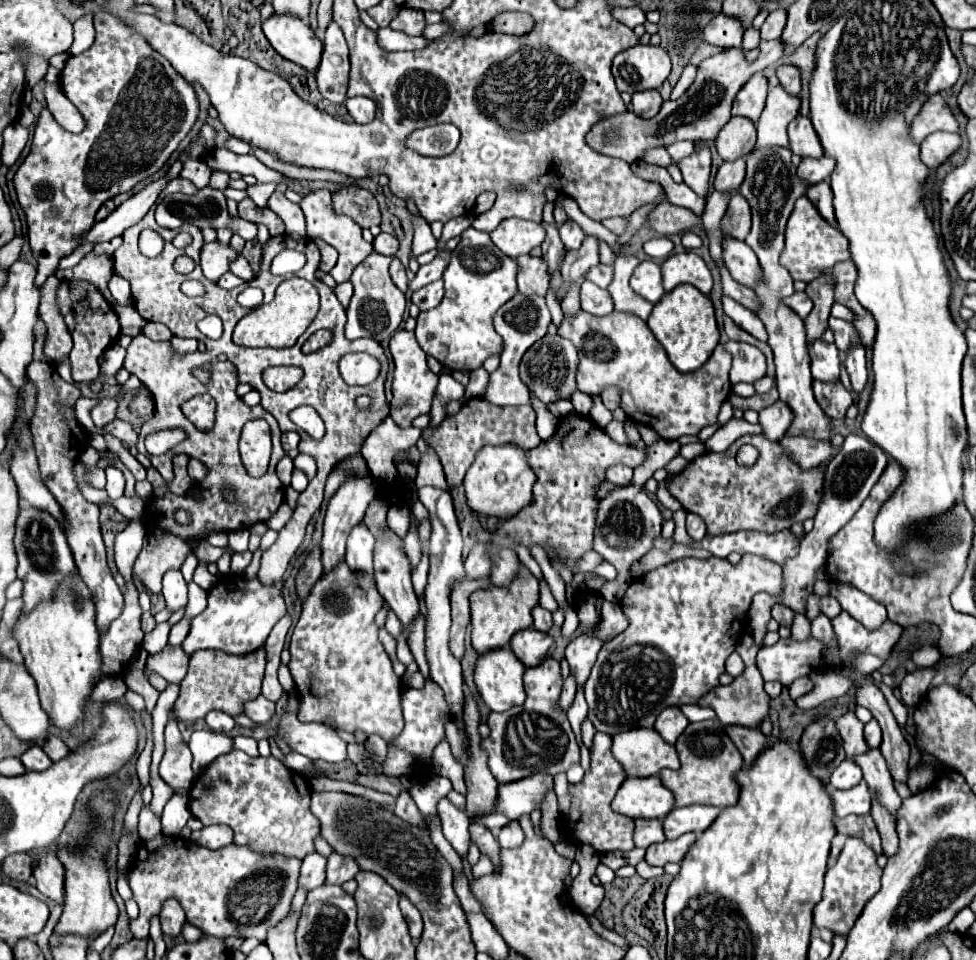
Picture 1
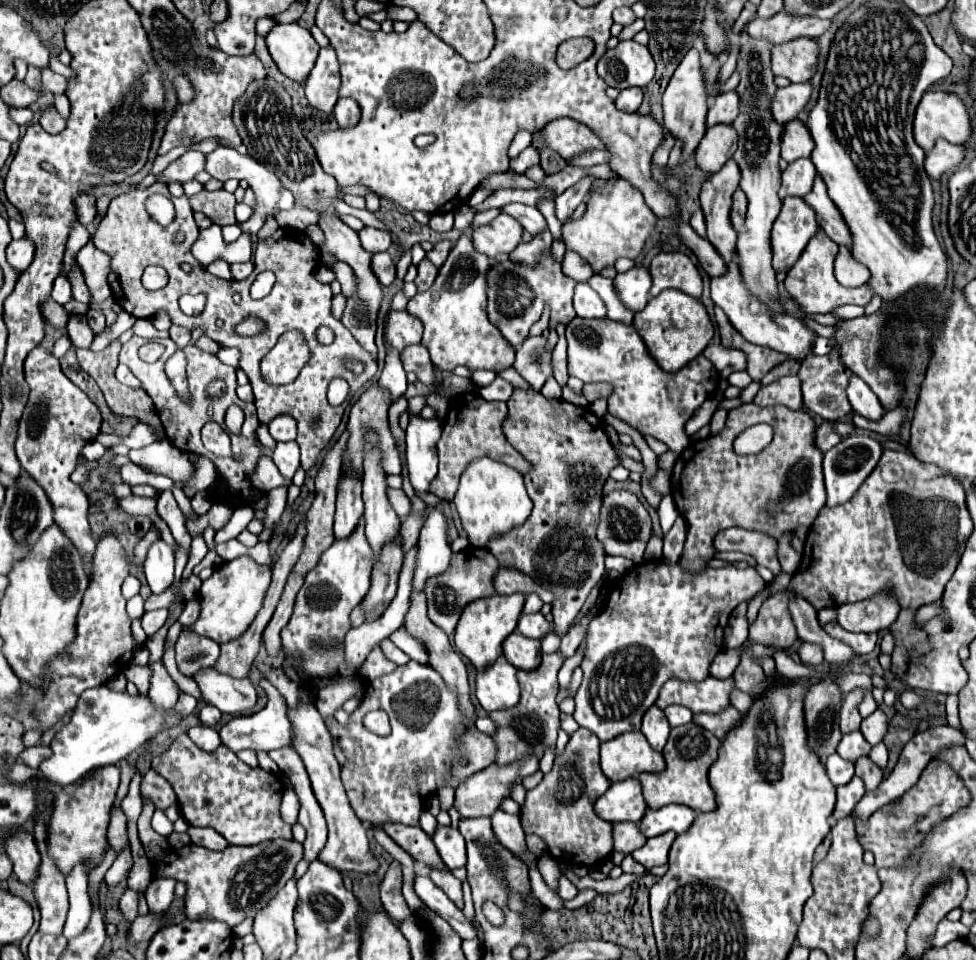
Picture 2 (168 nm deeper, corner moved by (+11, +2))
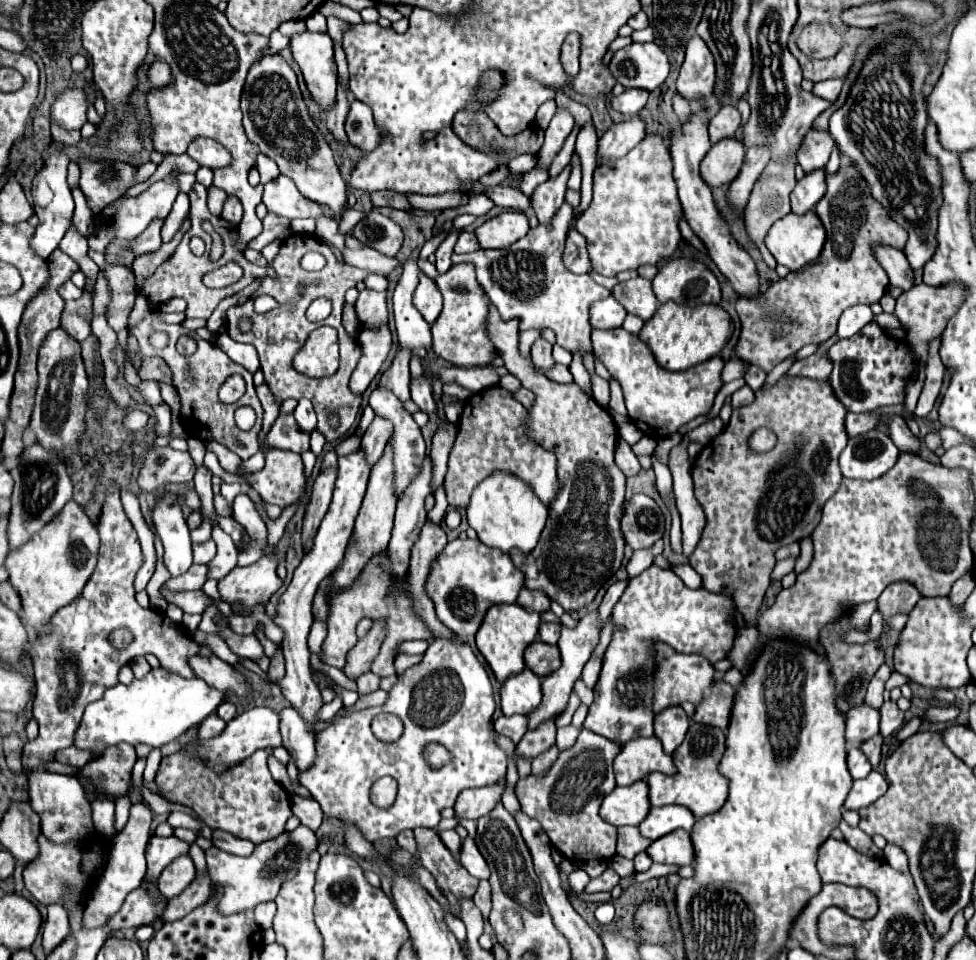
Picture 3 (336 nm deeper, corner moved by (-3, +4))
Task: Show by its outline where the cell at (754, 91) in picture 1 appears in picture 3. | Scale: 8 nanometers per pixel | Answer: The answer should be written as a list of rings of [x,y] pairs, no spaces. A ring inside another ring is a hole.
[[[724,106],[720,112],[710,120],[710,142],[716,144],[724,138],[732,138],[740,126],[740,112],[734,106]]]

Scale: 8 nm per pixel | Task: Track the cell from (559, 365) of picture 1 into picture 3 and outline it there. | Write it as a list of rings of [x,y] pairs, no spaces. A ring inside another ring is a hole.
[[[538,338],[532,344],[532,362],[536,368],[540,370],[550,370],[554,366],[554,358],[552,358],[552,344]]]

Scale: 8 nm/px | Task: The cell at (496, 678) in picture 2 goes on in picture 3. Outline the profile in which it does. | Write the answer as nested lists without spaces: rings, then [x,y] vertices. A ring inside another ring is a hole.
[[[526,668],[520,674],[510,676],[502,684],[500,696],[502,696],[504,716],[514,716],[514,714],[528,716],[528,712],[532,712],[542,702],[540,678]]]

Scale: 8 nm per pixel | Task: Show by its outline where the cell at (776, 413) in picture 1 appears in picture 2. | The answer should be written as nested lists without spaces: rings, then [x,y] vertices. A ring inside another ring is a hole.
[[[782,376],[780,380],[758,390],[754,398],[756,406],[786,406],[790,410],[798,410],[802,406],[800,380],[796,376]]]

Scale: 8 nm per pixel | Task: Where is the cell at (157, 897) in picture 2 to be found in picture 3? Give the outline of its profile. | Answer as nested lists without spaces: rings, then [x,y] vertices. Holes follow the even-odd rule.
[[[184,854],[164,868],[164,872],[158,878],[158,890],[170,900],[178,896],[194,878],[196,878],[194,862],[188,854]]]

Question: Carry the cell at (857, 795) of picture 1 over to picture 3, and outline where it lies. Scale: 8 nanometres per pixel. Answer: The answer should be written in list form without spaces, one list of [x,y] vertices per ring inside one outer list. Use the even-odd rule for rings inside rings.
[[[872,770],[866,778],[854,780],[854,786],[848,792],[848,798],[844,802],[844,808],[846,810],[860,810],[860,808],[872,804],[876,798],[880,798],[886,792],[886,788],[888,788],[886,778],[880,772]]]

